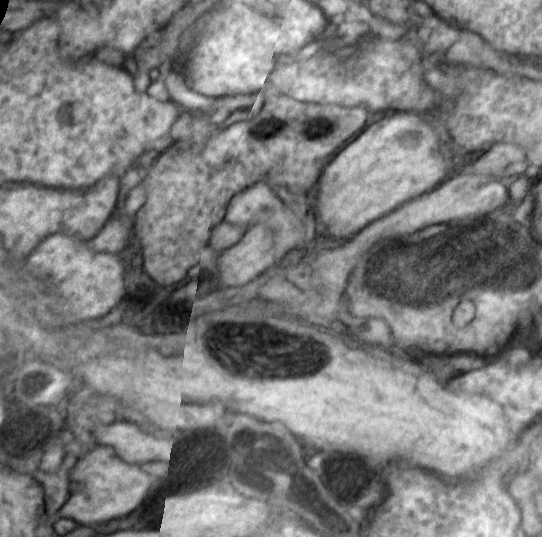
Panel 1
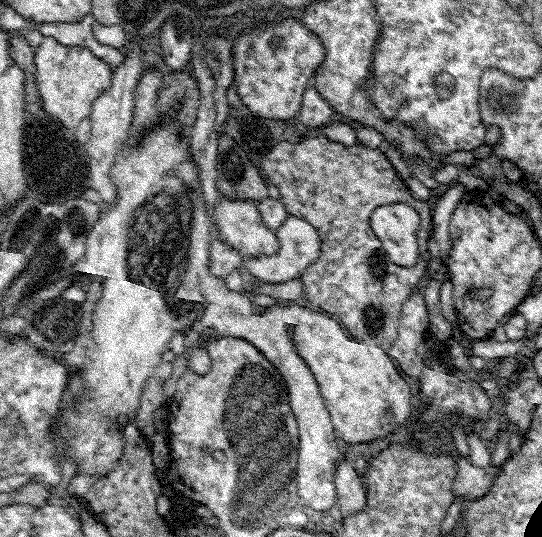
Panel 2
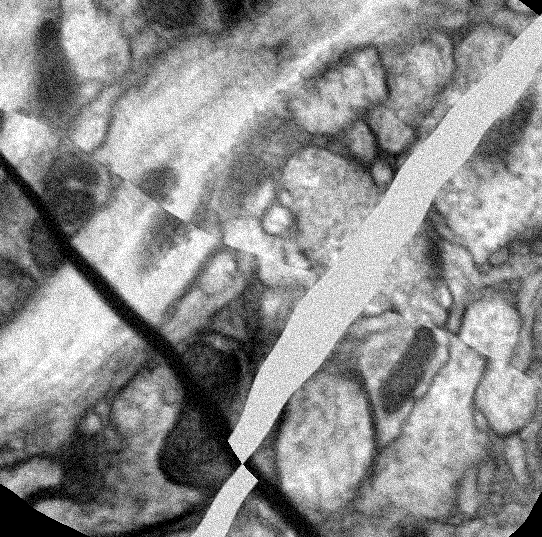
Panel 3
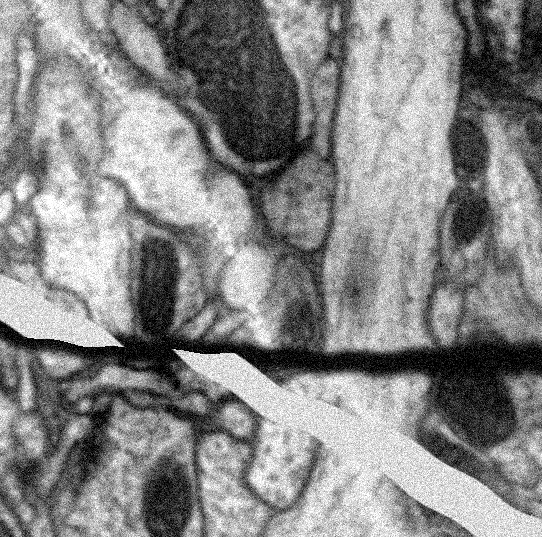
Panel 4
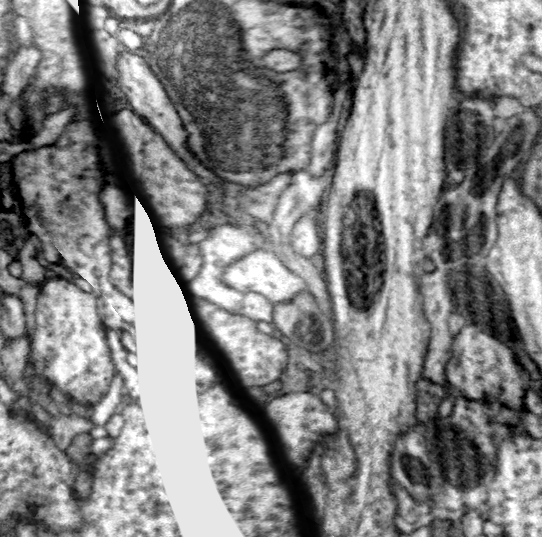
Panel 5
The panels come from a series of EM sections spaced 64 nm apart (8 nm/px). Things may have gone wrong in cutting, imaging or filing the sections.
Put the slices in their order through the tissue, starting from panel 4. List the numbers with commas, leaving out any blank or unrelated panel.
4, 3, 5, 1, 2

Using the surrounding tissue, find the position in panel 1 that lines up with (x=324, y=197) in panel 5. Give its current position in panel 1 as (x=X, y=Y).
(x=321, y=322)

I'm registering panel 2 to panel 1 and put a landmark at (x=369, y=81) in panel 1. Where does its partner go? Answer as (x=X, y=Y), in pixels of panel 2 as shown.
(x=449, y=383)

